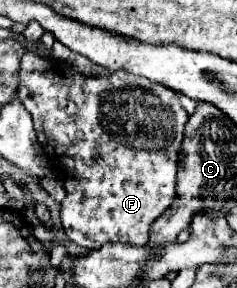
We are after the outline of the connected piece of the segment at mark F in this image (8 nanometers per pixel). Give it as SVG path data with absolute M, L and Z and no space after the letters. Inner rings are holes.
M26 51L20 59L18 97L34 119L34 129L44 153L54 153L56 161L60 159L66 189L60 219L68 239L86 249L98 249L108 241L140 247L146 245L150 225L176 197L178 151L184 137L184 125L188 121L188 113L180 105L178 95L162 85L124 71L86 75L66 61L44 59L32 51ZM126 143L170 143L170 147L144 151L132 149Z

